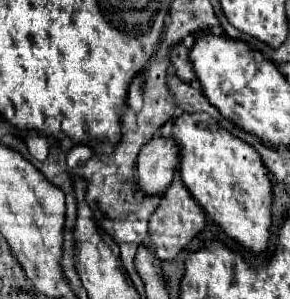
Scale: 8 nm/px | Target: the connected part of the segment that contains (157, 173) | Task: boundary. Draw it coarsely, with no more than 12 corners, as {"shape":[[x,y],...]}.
{"shape":[[155,134],[137,156],[139,188],[163,194],[179,148]]}

